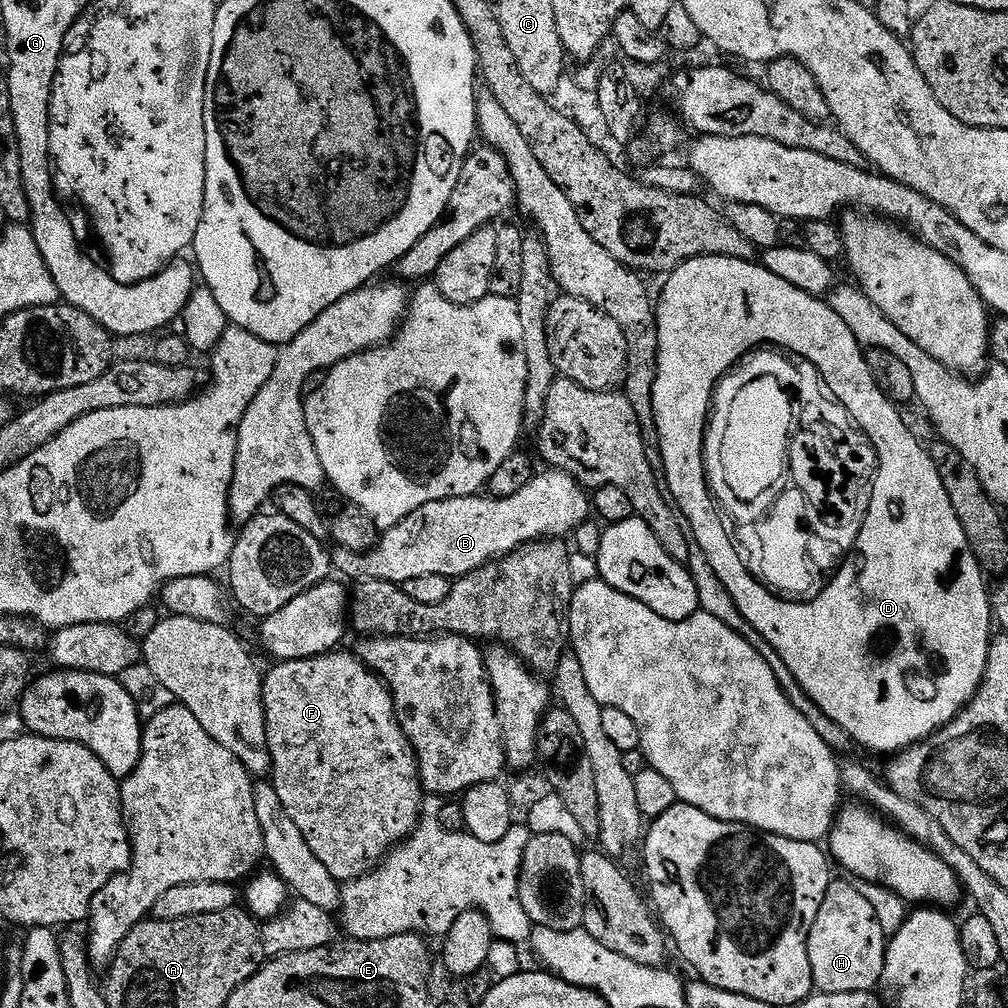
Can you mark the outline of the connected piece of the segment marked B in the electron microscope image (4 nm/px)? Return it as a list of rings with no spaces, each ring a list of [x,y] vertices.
[[[555,470],[544,471],[548,472],[537,471],[532,480],[526,482],[526,486],[518,490],[518,494],[510,494],[510,498],[498,500],[491,494],[477,494],[426,502],[426,506],[418,506],[418,510],[414,510],[414,514],[410,514],[402,522],[392,528],[383,529],[380,539],[369,552],[355,552],[337,547],[336,552],[331,553],[335,571],[341,572],[341,577],[349,576],[352,582],[385,580],[401,586],[410,582],[410,578],[427,578],[430,574],[459,578],[489,567],[493,562],[499,561],[500,557],[509,556],[524,544],[533,544],[535,540],[567,537],[567,532],[568,535],[575,533],[589,519],[589,493],[570,474]]]

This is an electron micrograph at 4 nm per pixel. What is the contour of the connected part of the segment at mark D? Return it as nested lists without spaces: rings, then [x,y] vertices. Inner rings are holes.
[[[721,256],[688,260],[665,280],[668,281],[664,284],[664,293],[660,300],[658,296],[655,305],[658,362],[653,412],[658,426],[666,492],[694,530],[697,549],[708,559],[721,586],[732,595],[745,622],[780,655],[789,674],[820,707],[826,719],[833,720],[850,739],[857,740],[872,752],[899,754],[905,748],[923,744],[945,728],[976,696],[984,680],[990,641],[994,636],[990,588],[984,585],[986,573],[966,538],[966,530],[962,530],[954,506],[950,504],[950,494],[946,494],[946,486],[942,486],[942,474],[940,468],[934,466],[931,451],[927,447],[920,448],[919,438],[900,417],[901,409],[882,394],[878,382],[874,382],[874,374],[870,374],[865,349],[861,348],[854,334],[850,334],[850,326],[838,318],[827,299],[803,292],[785,278],[772,274],[760,262]],[[832,444],[836,444],[842,462],[848,466],[838,464],[834,468]],[[704,490],[718,490],[724,504],[734,512],[734,518],[738,518],[744,544],[752,552],[752,562],[748,566],[756,568],[756,576],[744,572],[744,564],[740,564],[740,556],[732,552],[732,540],[724,536],[724,524],[716,520],[712,500],[708,500],[708,492]],[[839,580],[842,586],[836,585]]]

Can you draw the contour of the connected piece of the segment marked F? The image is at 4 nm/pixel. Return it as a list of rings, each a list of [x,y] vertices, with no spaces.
[[[328,651],[321,656],[306,657],[302,660],[281,660],[273,663],[273,668],[269,672],[267,670],[263,679],[270,756],[272,754],[270,783],[276,789],[278,798],[282,798],[282,806],[286,806],[286,814],[290,814],[294,826],[302,830],[302,838],[306,838],[306,846],[314,850],[314,858],[318,858],[318,862],[322,862],[322,866],[326,866],[326,870],[330,870],[330,874],[336,880],[351,882],[371,872],[392,852],[394,846],[403,844],[412,835],[420,821],[421,804],[425,800],[426,793],[420,783],[420,762],[396,716],[396,703],[392,700],[388,685],[372,669],[364,665],[359,655],[352,653],[351,656],[350,653],[342,651]]]

